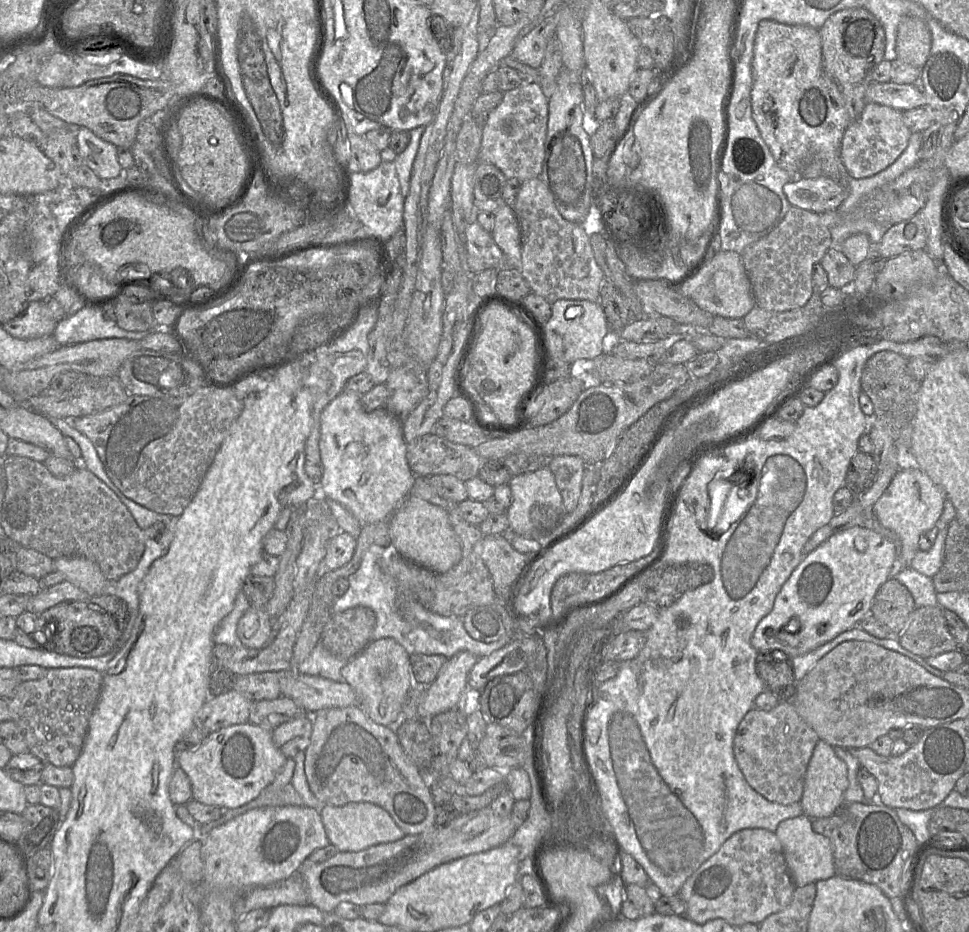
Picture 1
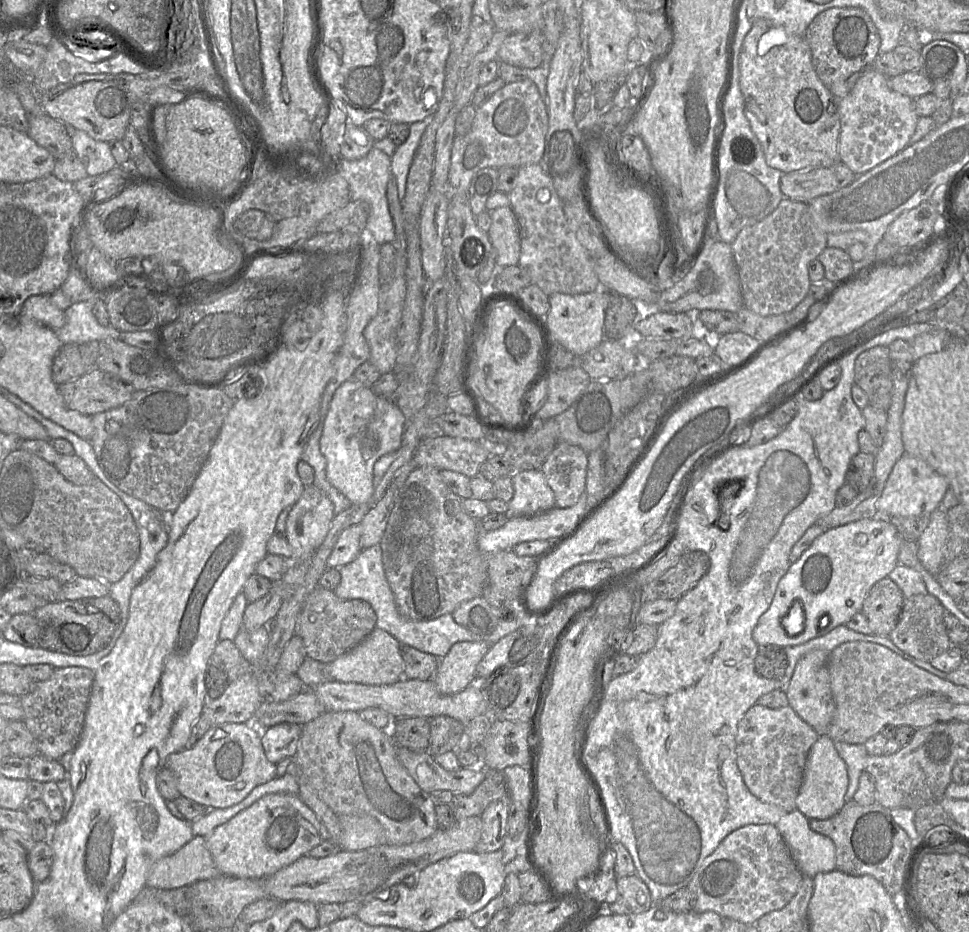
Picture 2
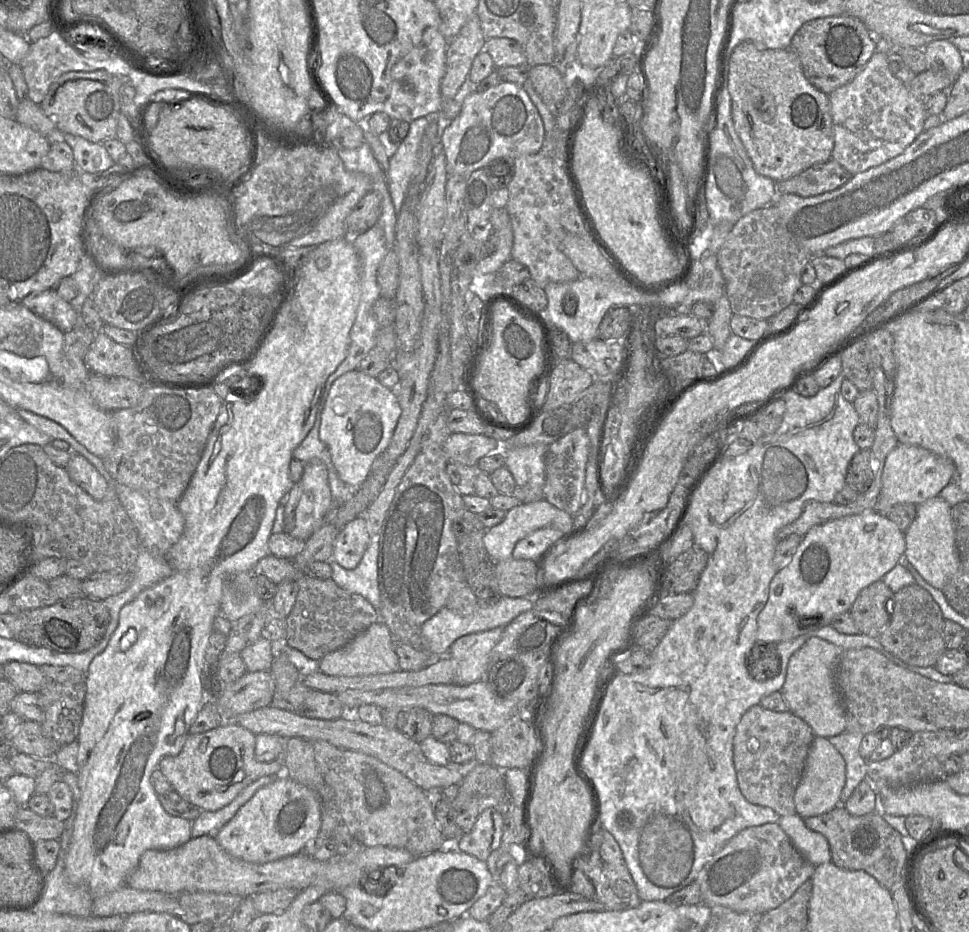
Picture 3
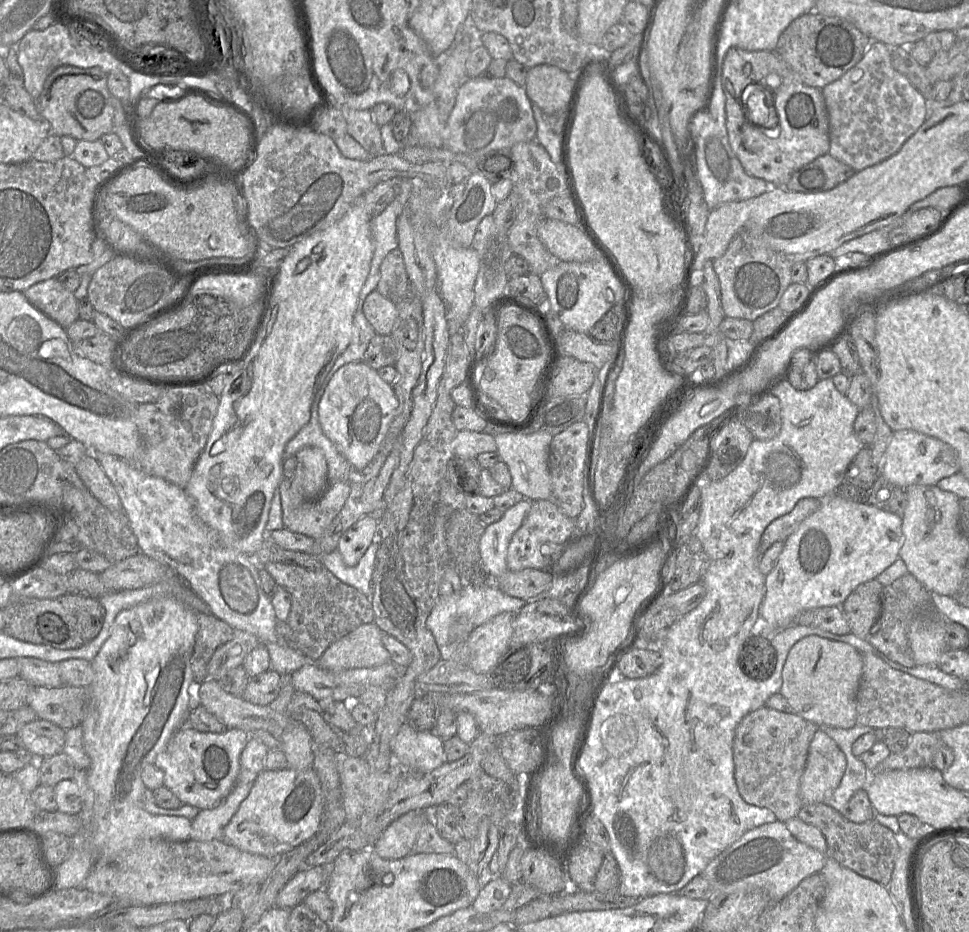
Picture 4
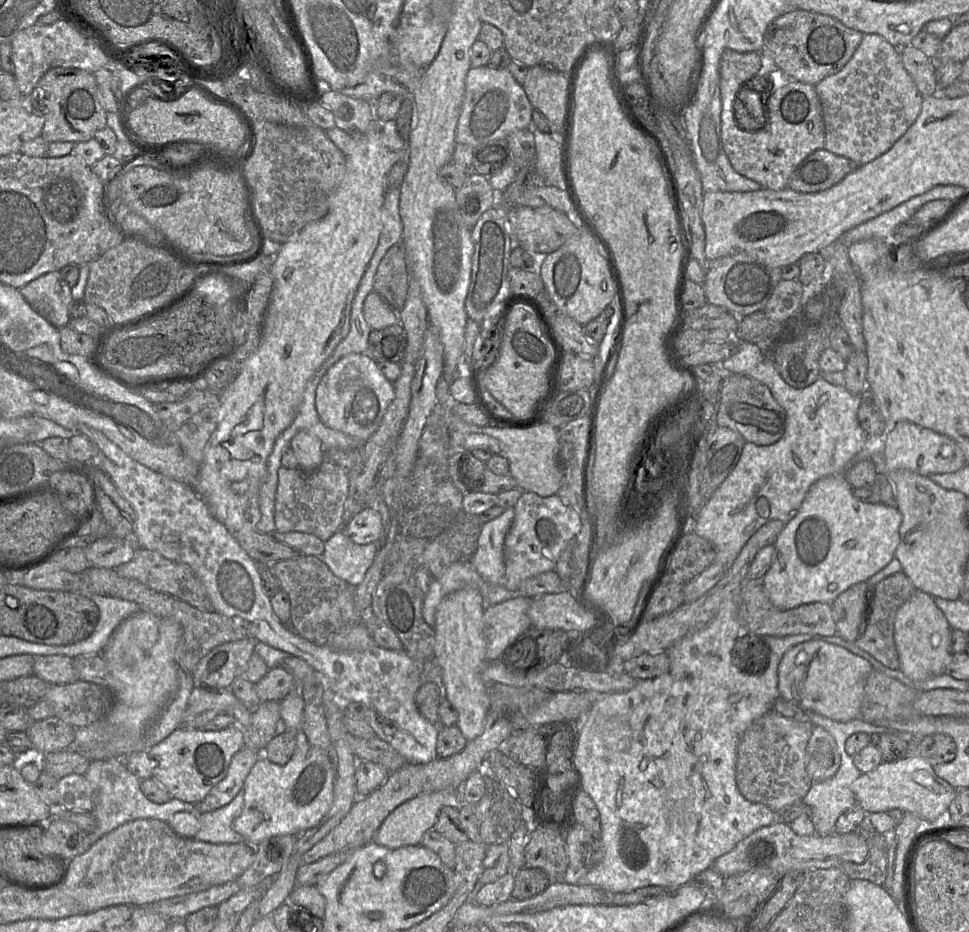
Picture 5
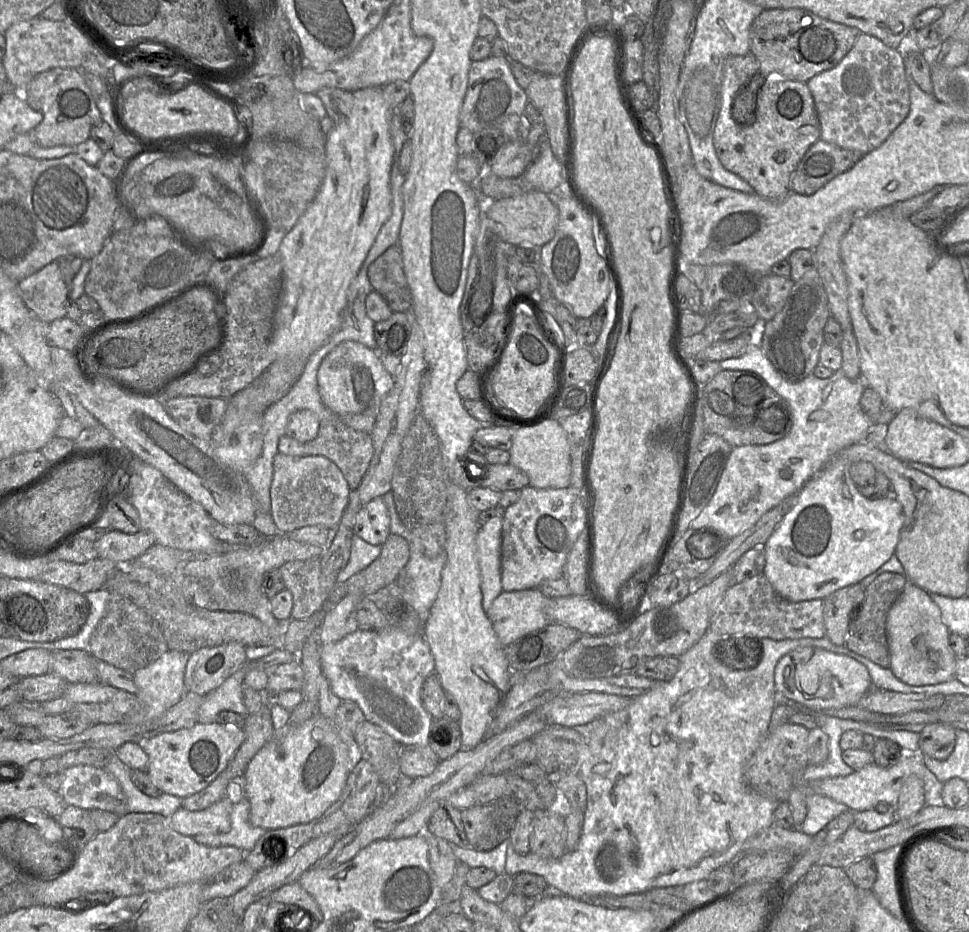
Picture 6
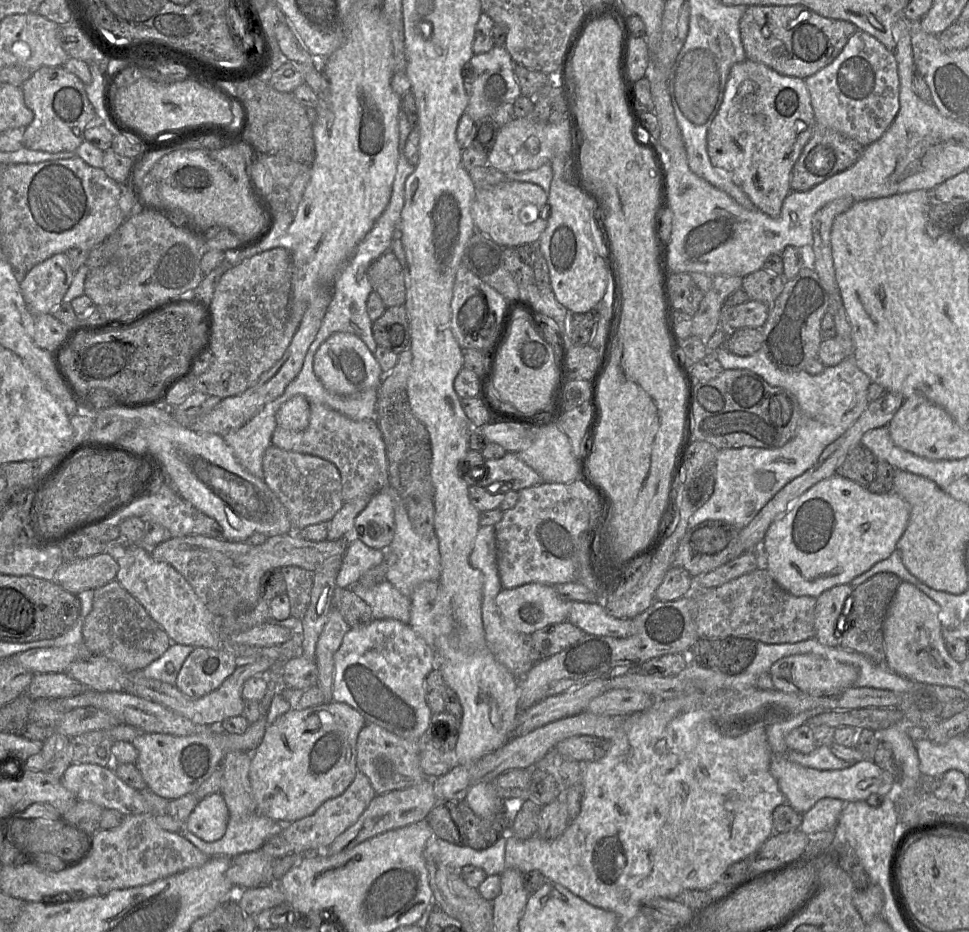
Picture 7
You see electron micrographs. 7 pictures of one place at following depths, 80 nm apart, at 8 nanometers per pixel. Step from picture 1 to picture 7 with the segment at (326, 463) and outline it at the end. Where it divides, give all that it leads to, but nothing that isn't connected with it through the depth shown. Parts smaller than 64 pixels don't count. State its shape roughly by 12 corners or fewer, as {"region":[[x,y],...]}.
{"region":[[333,333],[315,375],[343,396],[377,388],[385,374],[365,343]]}

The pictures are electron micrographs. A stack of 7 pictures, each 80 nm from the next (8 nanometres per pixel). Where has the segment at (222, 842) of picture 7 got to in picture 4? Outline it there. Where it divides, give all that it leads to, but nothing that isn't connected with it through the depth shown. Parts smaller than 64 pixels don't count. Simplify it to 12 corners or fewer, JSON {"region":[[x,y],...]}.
{"region":[[254,781],[237,783],[217,806],[200,810],[190,839],[224,840],[223,830]]}

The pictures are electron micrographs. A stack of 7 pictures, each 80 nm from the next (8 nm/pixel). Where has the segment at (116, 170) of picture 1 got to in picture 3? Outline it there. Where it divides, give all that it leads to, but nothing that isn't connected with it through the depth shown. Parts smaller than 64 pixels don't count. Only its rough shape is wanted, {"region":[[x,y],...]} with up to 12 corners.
{"region":[[76,136],[78,172],[102,172],[115,163],[103,143]]}

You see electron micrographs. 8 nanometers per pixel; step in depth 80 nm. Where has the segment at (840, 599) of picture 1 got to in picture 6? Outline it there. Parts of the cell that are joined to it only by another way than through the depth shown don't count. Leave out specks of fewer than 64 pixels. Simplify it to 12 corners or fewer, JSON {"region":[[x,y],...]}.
{"region":[[851,461],[794,496],[763,545],[784,599],[824,599],[895,553],[905,514]]}

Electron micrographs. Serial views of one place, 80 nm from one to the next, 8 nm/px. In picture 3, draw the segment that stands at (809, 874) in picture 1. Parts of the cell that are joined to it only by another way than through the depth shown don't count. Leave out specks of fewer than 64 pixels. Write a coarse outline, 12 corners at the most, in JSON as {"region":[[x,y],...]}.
{"region":[[797,813],[777,823],[810,863],[832,861],[826,837]]}

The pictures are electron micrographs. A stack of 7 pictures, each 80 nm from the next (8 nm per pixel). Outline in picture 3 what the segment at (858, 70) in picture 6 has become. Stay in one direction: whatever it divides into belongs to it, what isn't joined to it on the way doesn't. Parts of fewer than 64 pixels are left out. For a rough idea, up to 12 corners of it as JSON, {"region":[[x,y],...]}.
{"region":[[876,50],[828,95],[832,159],[855,175],[924,131],[924,100]]}

